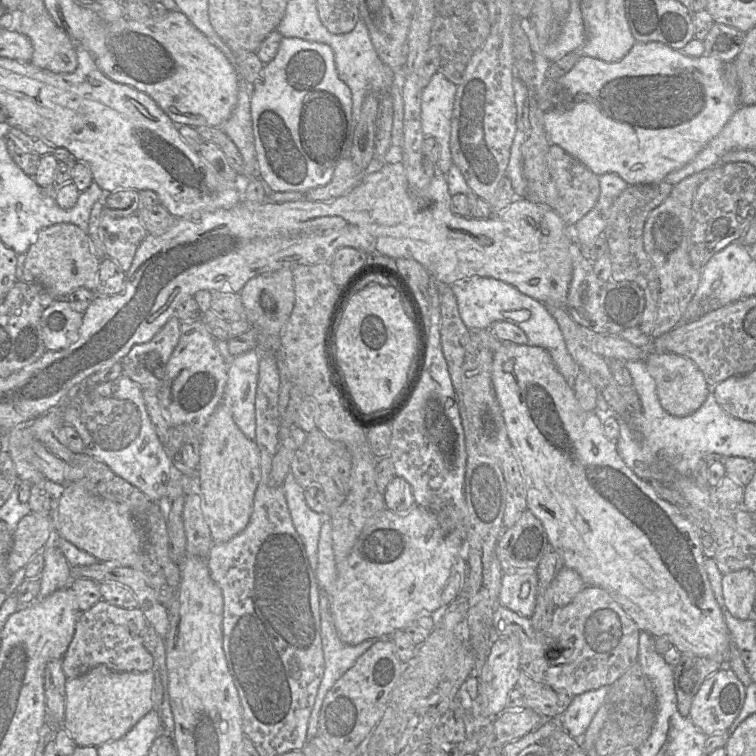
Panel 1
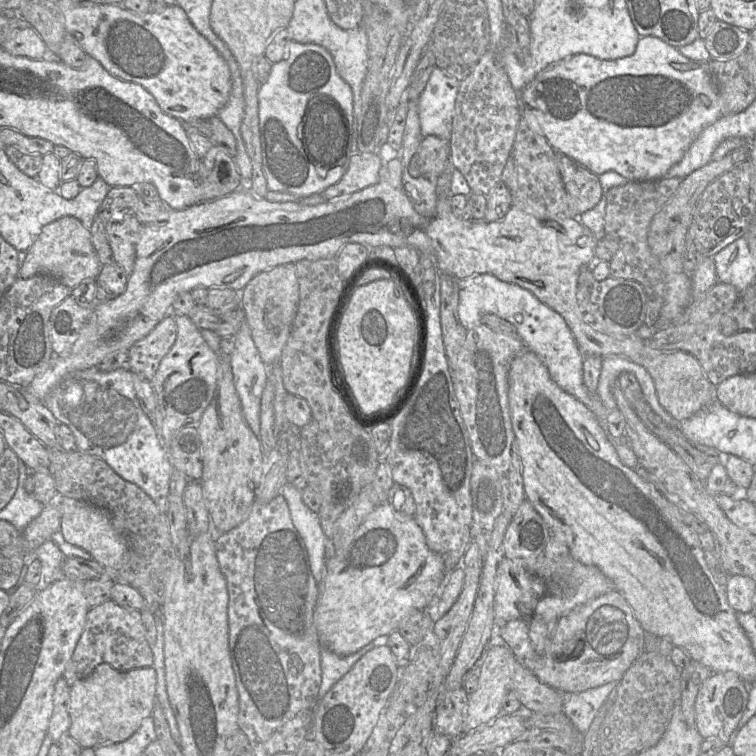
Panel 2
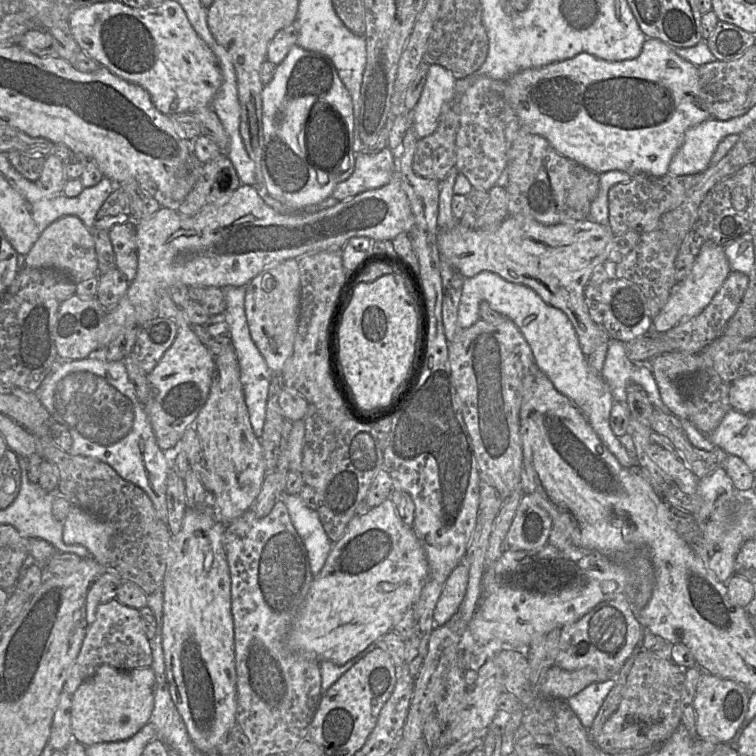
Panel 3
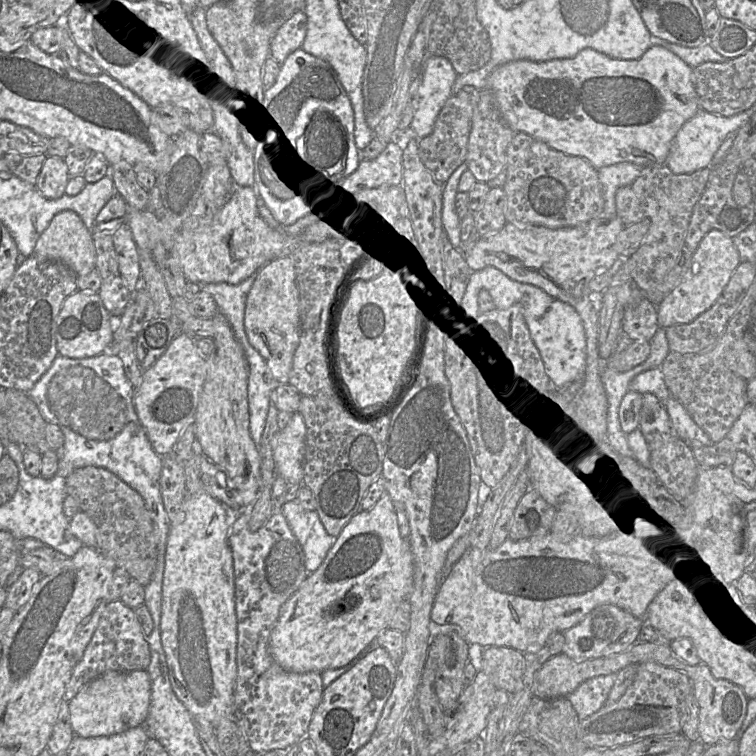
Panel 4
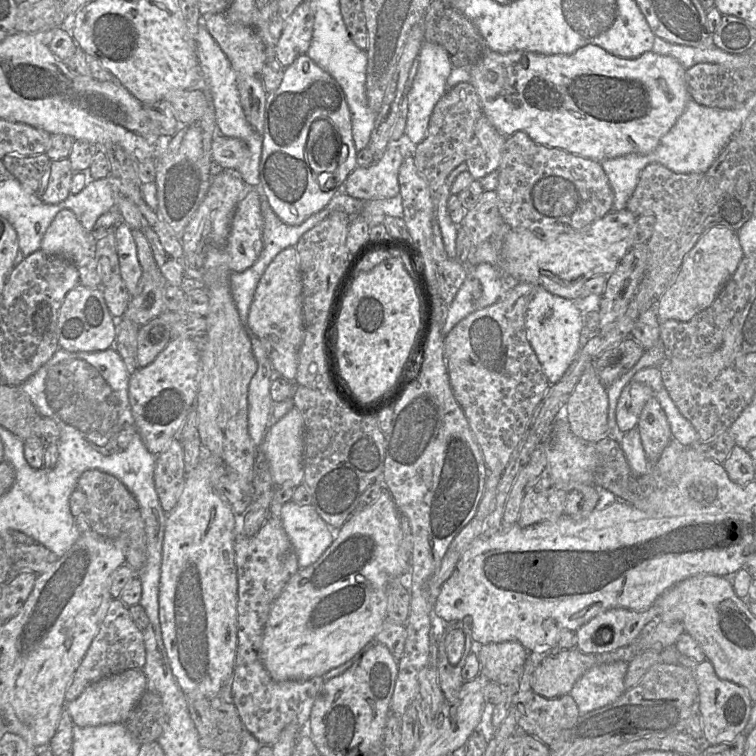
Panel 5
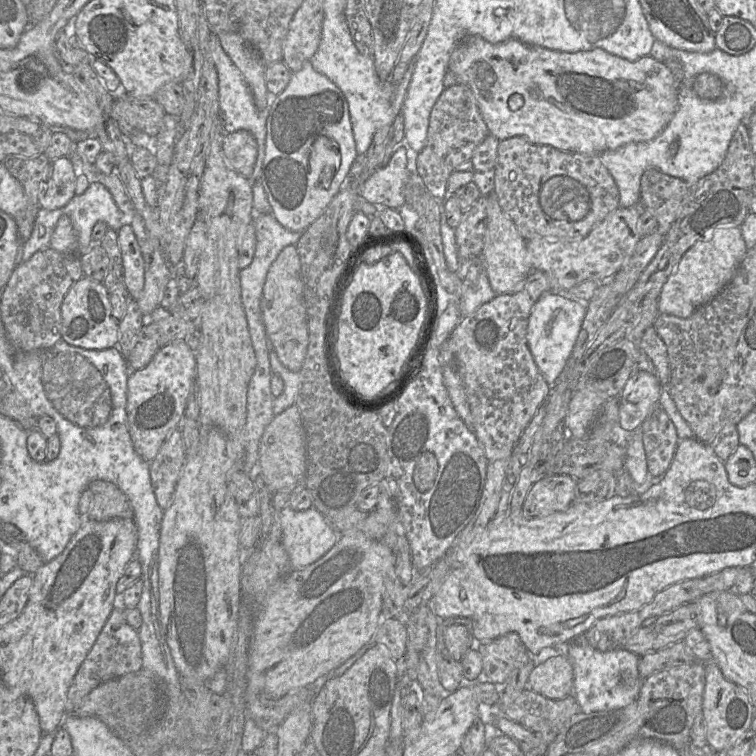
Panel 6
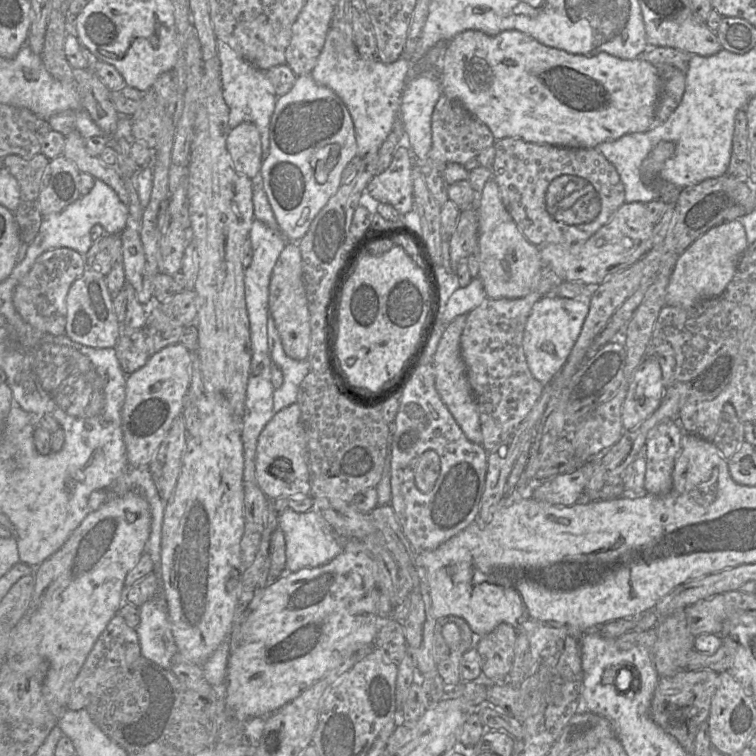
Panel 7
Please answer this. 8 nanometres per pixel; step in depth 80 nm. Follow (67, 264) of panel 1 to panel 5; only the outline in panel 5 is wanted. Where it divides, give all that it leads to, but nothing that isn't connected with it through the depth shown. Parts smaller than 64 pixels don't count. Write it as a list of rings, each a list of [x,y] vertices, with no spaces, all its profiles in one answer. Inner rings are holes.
[[[68,209],[57,213],[45,232],[40,250],[64,257],[79,266],[95,257],[95,241],[75,214]]]

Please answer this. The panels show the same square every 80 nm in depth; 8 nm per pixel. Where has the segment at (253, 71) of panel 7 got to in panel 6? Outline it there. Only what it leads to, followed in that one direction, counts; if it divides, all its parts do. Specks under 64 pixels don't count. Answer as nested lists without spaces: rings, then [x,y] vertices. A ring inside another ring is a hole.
[[[211,34],[209,47],[218,75],[219,107],[223,129],[226,133],[232,133],[238,130],[247,130],[254,136],[258,145],[258,153],[253,173],[248,179],[251,182],[260,181],[261,168],[265,157],[267,132],[266,122],[269,113],[269,106],[263,111],[259,111],[256,108],[252,94],[241,71],[224,51],[216,34]]]

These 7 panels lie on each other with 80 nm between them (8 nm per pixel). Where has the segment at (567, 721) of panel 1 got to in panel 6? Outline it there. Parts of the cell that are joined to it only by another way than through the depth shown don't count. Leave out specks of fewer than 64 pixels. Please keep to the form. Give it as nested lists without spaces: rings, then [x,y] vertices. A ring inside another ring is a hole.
[[[583,636],[578,637],[578,641],[564,647],[564,653],[573,665],[572,694],[579,704],[580,712],[617,710],[635,701],[643,682],[638,671],[640,656],[625,648],[600,651],[587,644]]]

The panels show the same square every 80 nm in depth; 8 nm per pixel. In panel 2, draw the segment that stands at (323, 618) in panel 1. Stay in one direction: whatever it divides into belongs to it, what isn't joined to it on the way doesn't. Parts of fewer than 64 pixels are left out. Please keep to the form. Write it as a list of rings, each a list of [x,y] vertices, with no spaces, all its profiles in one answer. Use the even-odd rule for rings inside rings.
[[[375,640],[360,649],[359,651],[348,655],[339,656],[327,647],[322,646],[321,650],[321,675],[322,680],[318,693],[317,706],[322,701],[325,694],[336,684],[346,673],[348,673],[355,663],[368,651],[375,647]]]

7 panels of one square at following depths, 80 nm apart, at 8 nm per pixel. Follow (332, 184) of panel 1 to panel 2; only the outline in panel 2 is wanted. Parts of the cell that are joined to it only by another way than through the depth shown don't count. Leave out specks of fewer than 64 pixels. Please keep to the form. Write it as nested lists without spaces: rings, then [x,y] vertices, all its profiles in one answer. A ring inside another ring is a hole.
[[[355,152],[343,177],[320,193],[326,200],[347,197],[379,181],[383,162],[376,153]]]

